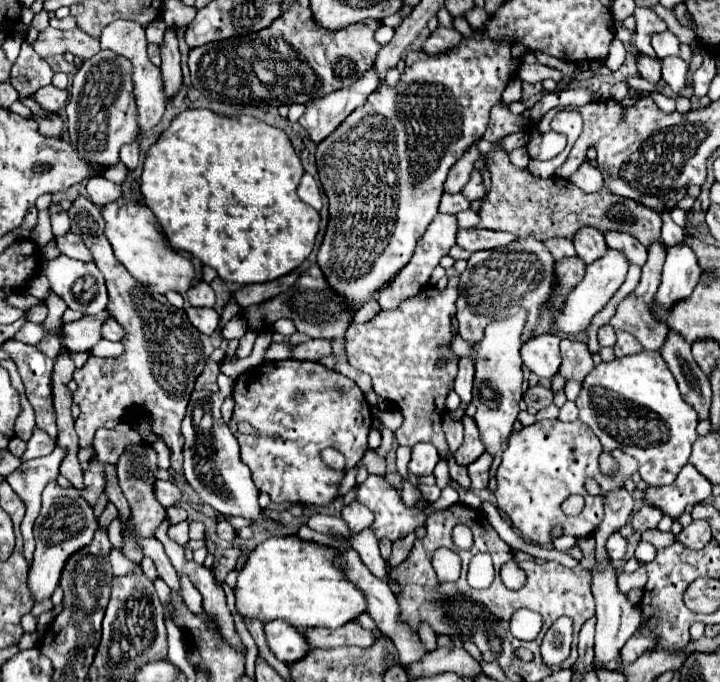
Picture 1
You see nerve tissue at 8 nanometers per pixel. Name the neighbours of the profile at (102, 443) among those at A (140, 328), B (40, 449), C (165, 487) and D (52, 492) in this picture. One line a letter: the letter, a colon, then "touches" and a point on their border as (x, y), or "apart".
A: touches (105, 427)
B: apart
C: apart
D: apart

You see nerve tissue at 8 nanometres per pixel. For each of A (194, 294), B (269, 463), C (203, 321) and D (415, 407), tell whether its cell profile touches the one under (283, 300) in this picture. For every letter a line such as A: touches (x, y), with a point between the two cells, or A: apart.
A: apart
B: touches (351, 380)
C: apart
D: touches (350, 364)

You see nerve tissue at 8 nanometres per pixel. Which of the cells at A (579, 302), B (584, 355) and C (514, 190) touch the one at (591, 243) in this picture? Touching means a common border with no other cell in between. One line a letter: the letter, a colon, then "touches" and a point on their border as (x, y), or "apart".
A: touches (599, 257)
B: apart
C: touches (586, 226)

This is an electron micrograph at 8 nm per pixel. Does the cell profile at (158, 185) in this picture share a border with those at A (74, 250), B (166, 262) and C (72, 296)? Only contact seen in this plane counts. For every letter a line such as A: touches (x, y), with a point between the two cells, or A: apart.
A: apart
B: touches (163, 233)
C: apart

